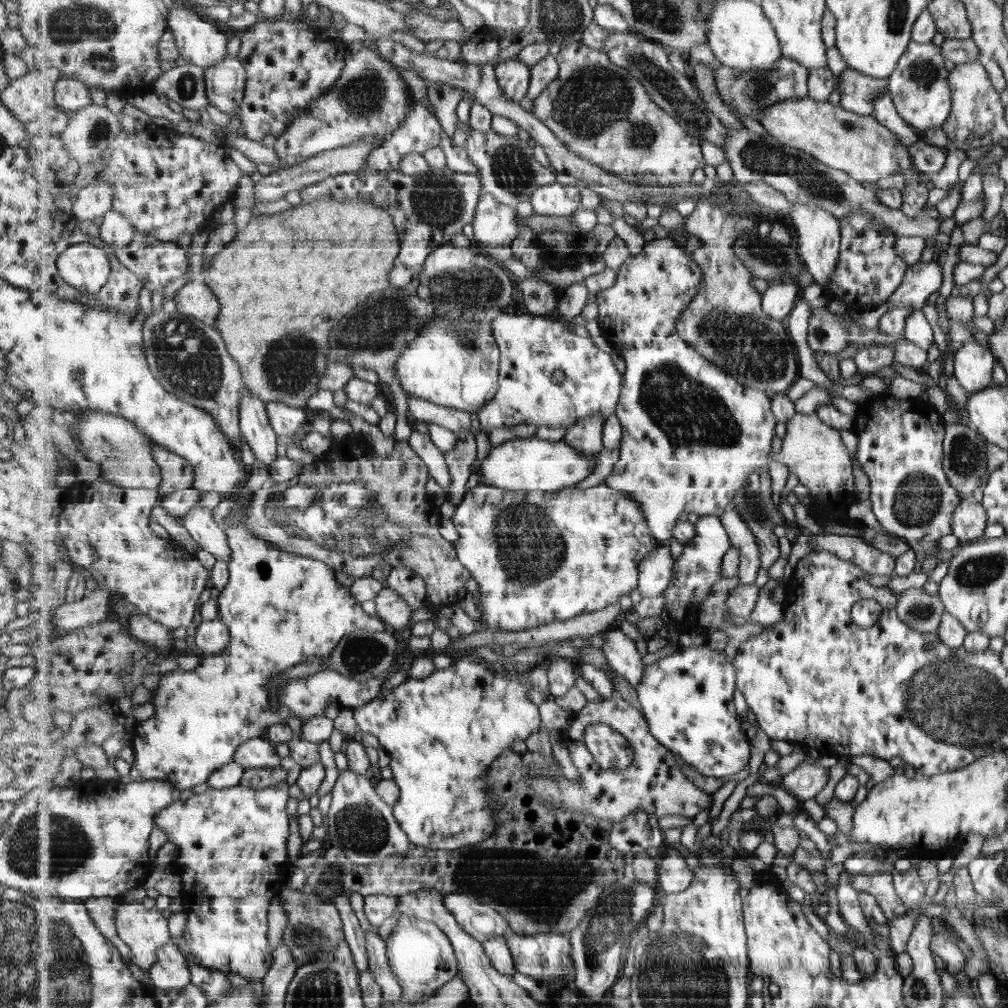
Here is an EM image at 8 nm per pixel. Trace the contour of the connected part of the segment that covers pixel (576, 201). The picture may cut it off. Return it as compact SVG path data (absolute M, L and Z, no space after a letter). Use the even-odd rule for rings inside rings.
M558 182L541 186L531 196L534 213L545 217L571 217L581 205L581 190Z

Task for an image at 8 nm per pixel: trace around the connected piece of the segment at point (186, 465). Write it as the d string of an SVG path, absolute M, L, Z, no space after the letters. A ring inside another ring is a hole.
M159 445L153 447L151 457L154 467L162 471L161 496L194 487L195 468L187 458Z

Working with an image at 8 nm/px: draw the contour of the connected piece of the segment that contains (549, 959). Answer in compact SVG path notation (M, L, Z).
M507 934L507 946L515 958L515 967L519 973L534 978L538 982L561 981L576 969L572 956L572 944L568 934L535 934L531 936Z

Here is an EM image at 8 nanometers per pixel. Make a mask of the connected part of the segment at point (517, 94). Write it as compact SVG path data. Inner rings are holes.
M519 55L511 57L509 61L497 64L496 73L497 81L499 81L499 85L501 85L501 91L503 91L503 95L505 95L507 99L520 102L520 100L523 100L523 96L528 96L531 82L531 67L523 63L523 61L519 59Z

